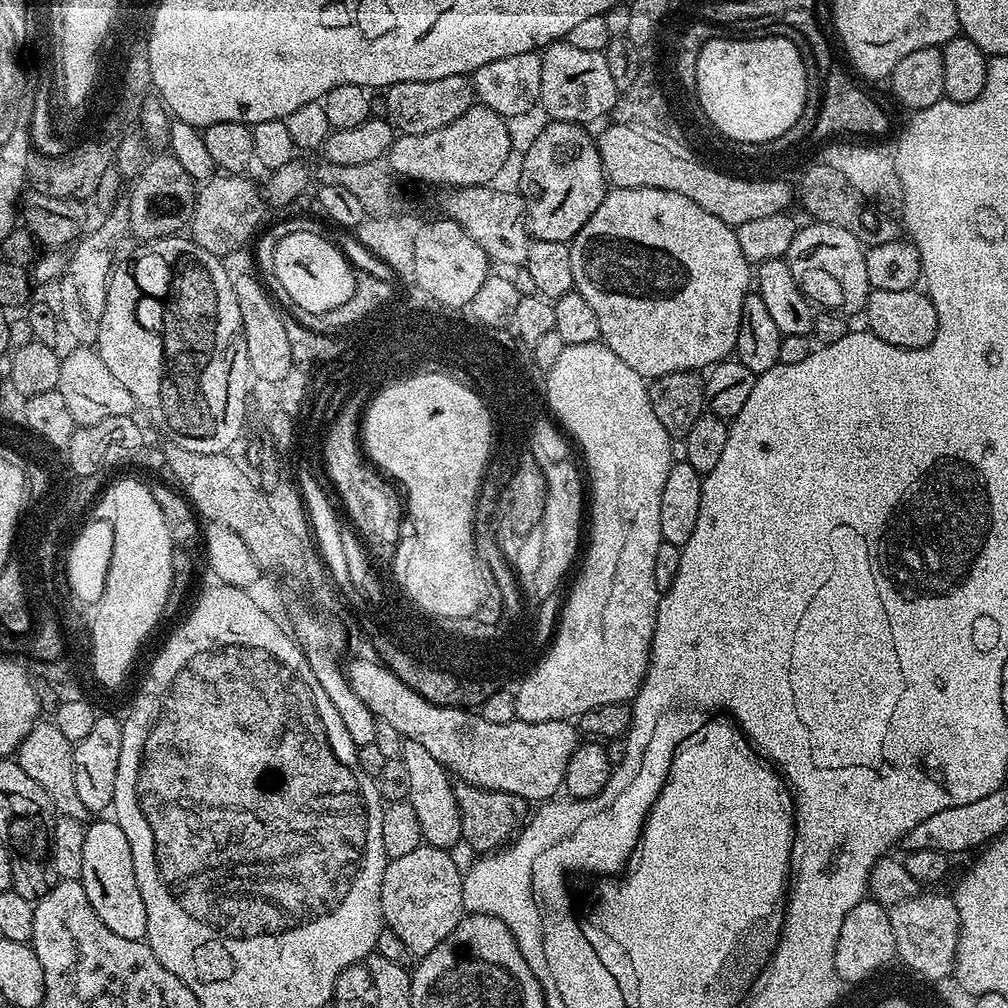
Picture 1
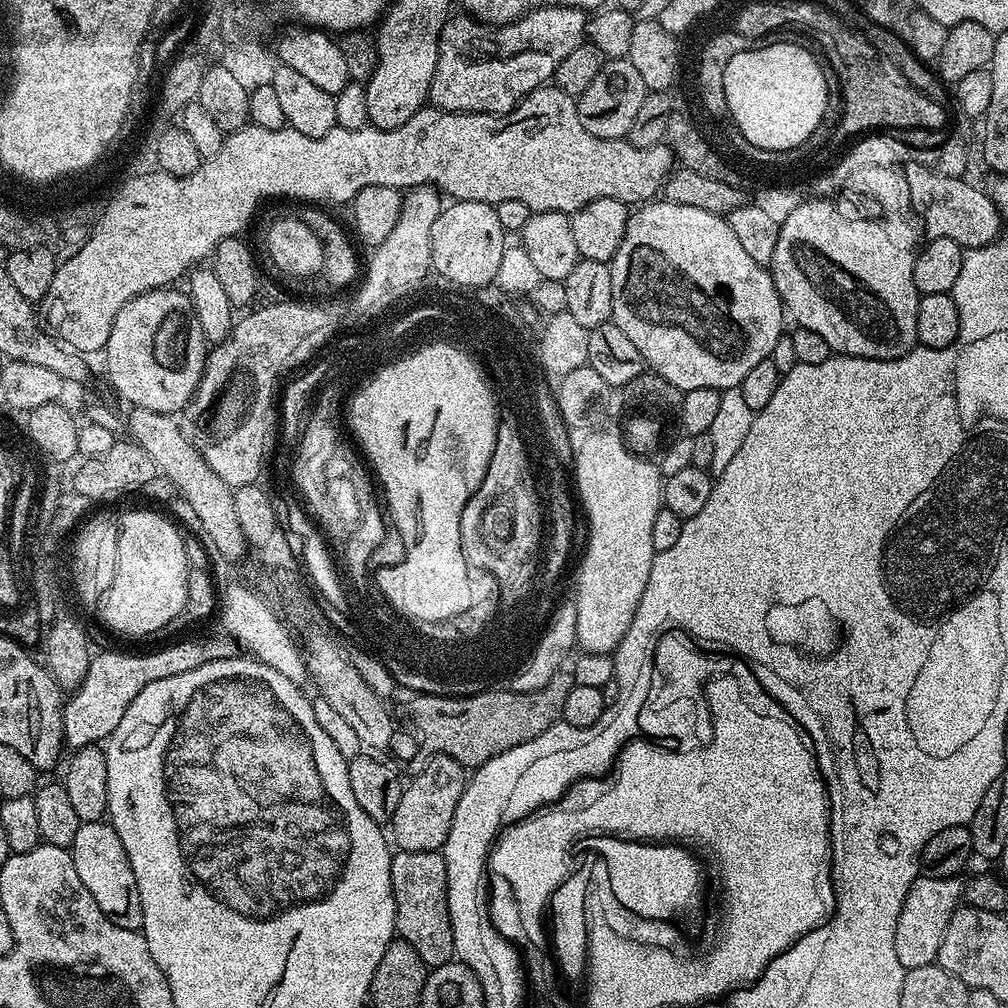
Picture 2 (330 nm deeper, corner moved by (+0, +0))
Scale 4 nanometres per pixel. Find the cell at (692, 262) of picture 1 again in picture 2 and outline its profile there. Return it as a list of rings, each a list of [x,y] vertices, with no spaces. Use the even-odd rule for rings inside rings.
[[[663,198],[637,207],[629,215],[622,246],[618,246],[618,250],[610,262],[610,286],[614,289],[611,323],[616,324],[618,330],[622,330],[622,334],[626,334],[626,338],[630,338],[630,342],[634,342],[638,354],[642,354],[645,365],[651,371],[653,368],[666,383],[680,388],[681,393],[703,388],[723,390],[739,387],[742,378],[746,378],[746,374],[750,374],[750,370],[754,370],[754,366],[758,366],[758,362],[771,357],[774,346],[786,332],[784,303],[780,301],[780,295],[772,281],[771,271],[765,265],[754,262],[754,258],[750,258],[750,254],[746,254],[742,242],[738,242],[734,230],[730,230],[727,219],[724,216],[714,215],[710,210],[698,210],[694,206],[678,206]]]

